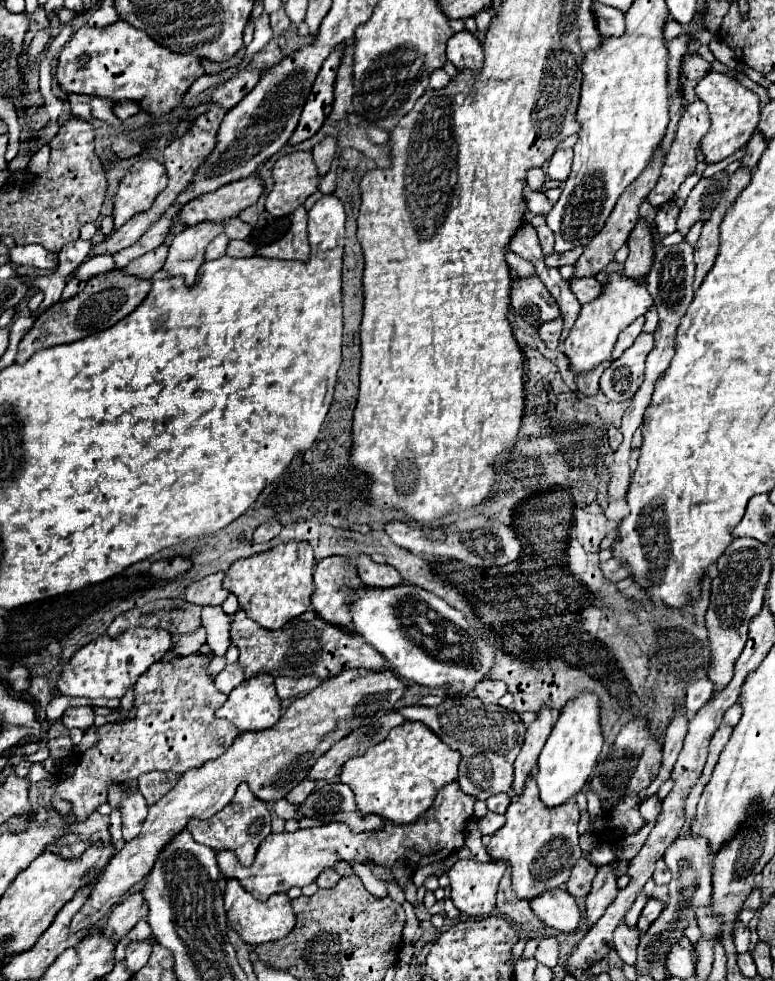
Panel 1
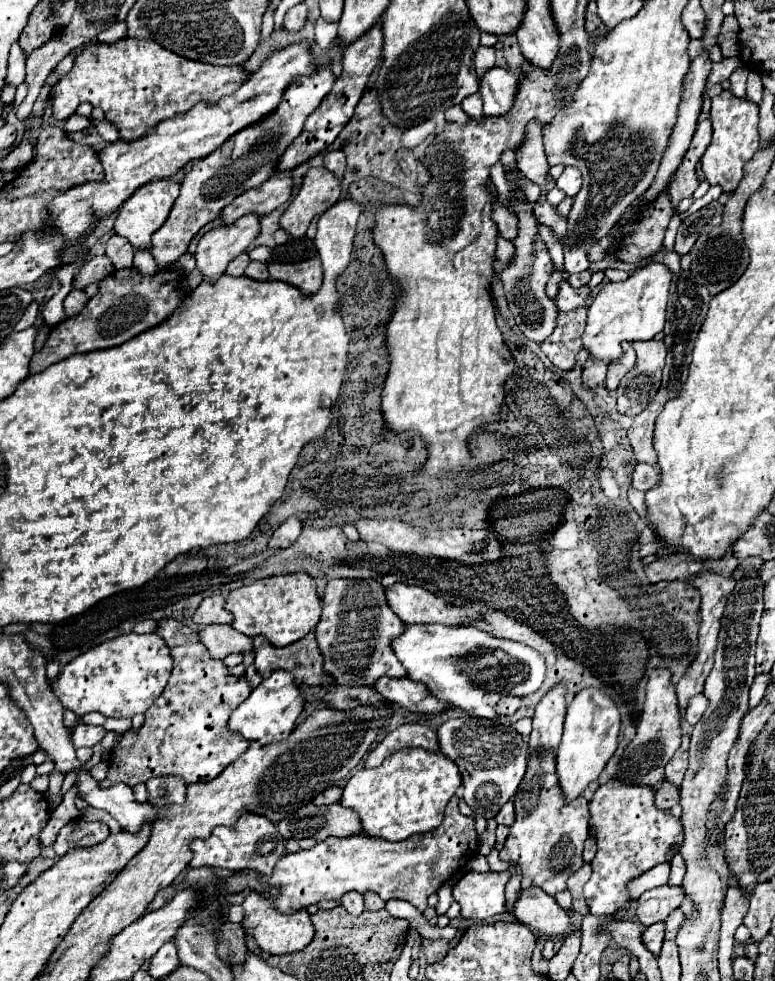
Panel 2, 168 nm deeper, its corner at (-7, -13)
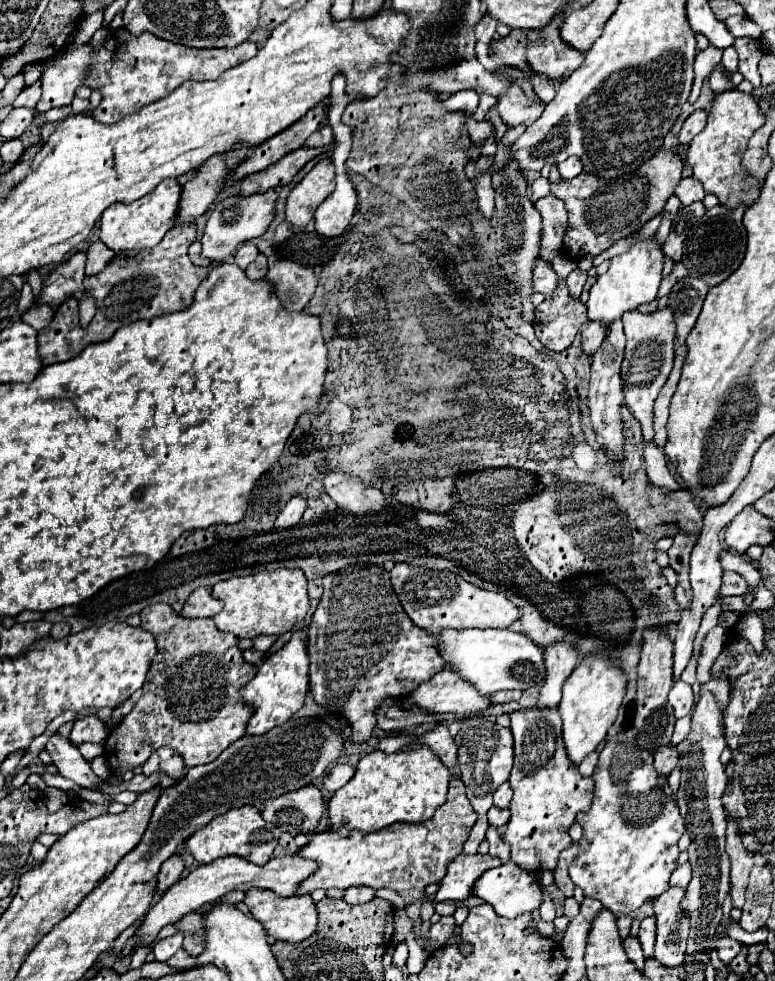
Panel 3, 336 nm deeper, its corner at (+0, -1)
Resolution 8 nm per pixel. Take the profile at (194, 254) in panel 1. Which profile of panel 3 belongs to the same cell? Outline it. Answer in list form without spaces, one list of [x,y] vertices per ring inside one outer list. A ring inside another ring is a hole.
[[[271,189],[263,195],[249,195],[249,197],[241,197],[235,193],[235,195],[229,195],[227,199],[219,201],[219,205],[211,211],[209,221],[205,225],[205,233],[201,239],[201,245],[203,245],[201,255],[211,261],[225,261],[227,257],[233,255],[233,251],[241,243],[261,237],[269,229],[271,221],[275,219],[275,201],[277,201],[275,189]]]

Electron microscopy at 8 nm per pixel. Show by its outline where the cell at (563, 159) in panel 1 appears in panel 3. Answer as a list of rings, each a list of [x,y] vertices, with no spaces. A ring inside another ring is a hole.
[[[577,157],[565,159],[563,163],[559,163],[559,171],[561,171],[561,177],[563,177],[563,179],[573,179],[575,175],[579,175],[579,173],[583,171],[581,159],[577,159]]]

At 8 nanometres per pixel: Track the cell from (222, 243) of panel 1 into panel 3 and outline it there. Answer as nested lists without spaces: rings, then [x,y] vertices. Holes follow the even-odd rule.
[[[245,243],[237,249],[237,255],[231,259],[233,263],[237,263],[241,269],[247,269],[249,263],[253,263],[253,259],[259,255],[259,249],[253,243]]]

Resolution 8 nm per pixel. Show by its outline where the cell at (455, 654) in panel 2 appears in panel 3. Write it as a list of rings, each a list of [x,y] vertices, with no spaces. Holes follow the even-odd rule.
[[[449,629],[437,635],[437,649],[445,661],[445,667],[473,683],[481,695],[507,689],[525,691],[545,679],[543,649],[527,635],[511,629]]]

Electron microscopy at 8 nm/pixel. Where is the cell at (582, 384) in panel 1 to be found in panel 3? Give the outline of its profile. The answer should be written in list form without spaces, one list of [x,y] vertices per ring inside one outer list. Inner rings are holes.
[[[589,321],[581,333],[581,339],[583,339],[583,351],[587,355],[593,355],[593,351],[597,351],[597,347],[603,343],[607,331],[605,327],[601,327],[601,323],[593,323]]]

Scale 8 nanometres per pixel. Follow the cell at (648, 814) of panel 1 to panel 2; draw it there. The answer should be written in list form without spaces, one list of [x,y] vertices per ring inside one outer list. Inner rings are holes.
[[[664,783],[658,791],[656,791],[656,807],[662,811],[670,811],[676,803],[678,803],[678,789],[670,783]]]

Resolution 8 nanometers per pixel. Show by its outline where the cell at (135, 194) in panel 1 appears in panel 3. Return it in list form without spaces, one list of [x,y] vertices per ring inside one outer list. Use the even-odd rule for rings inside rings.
[[[165,179],[149,195],[137,199],[135,203],[115,203],[105,209],[101,215],[101,241],[115,253],[155,247],[175,223],[181,191],[183,187],[177,179]]]

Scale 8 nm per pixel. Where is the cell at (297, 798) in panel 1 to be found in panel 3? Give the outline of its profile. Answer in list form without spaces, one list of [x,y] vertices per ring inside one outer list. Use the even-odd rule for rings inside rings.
[[[335,765],[335,767],[325,775],[323,787],[333,793],[333,791],[341,789],[345,783],[349,783],[349,781],[353,779],[353,775],[355,775],[355,767],[353,767],[353,765]]]

